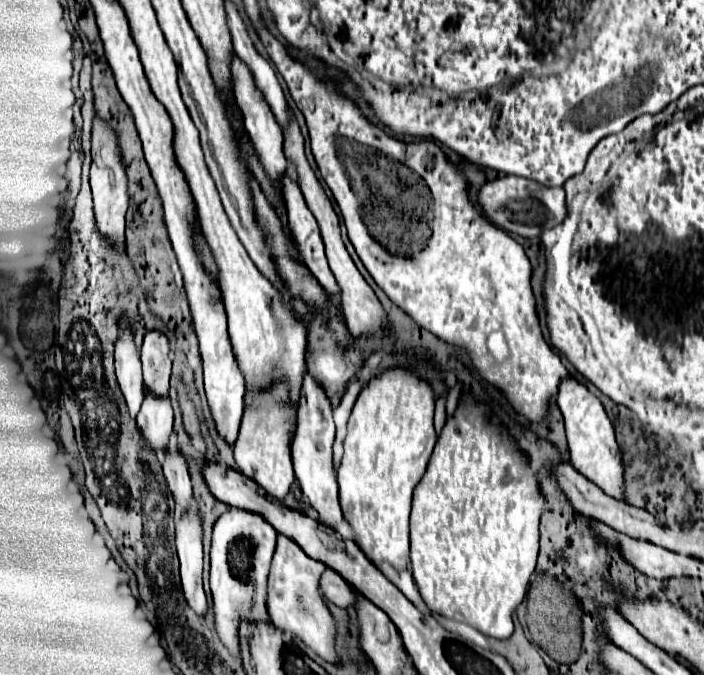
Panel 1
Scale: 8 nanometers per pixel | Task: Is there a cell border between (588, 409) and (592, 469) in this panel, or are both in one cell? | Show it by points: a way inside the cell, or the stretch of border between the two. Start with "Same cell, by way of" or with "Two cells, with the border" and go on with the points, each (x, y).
Same cell, by way of (595, 439)

